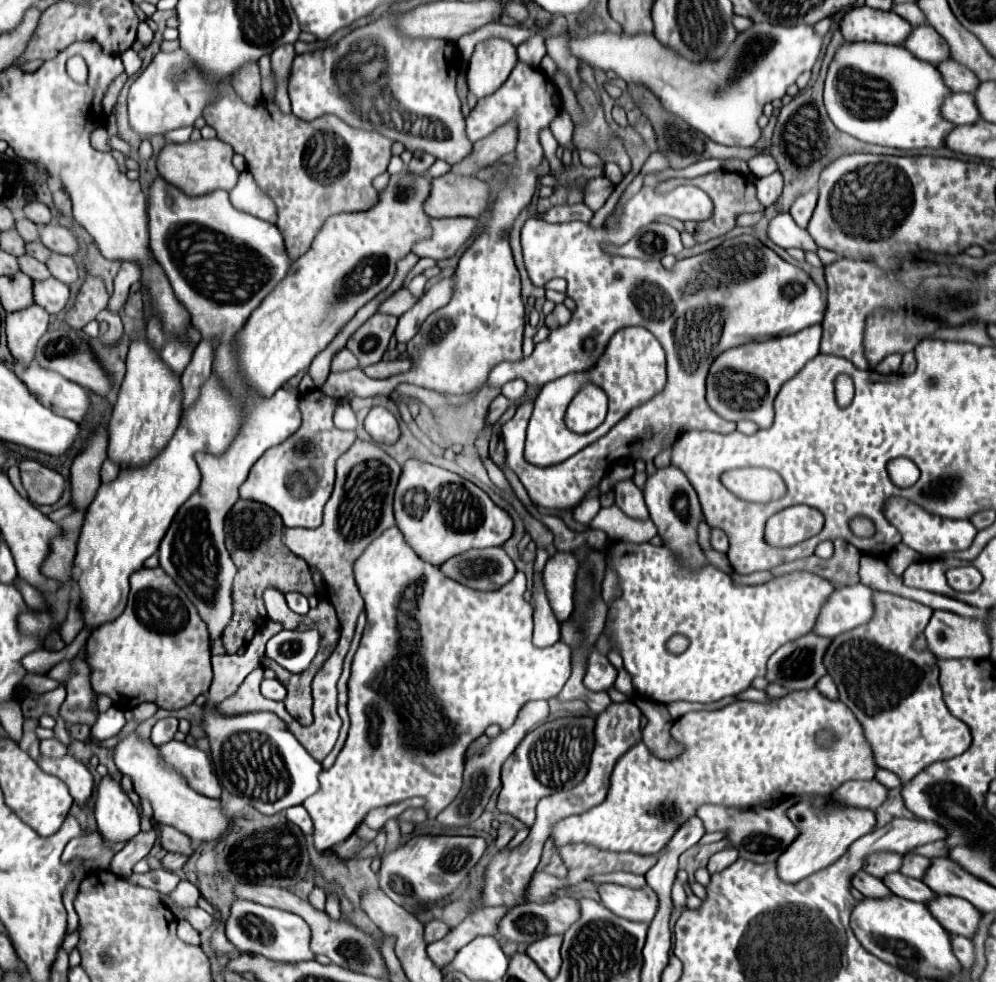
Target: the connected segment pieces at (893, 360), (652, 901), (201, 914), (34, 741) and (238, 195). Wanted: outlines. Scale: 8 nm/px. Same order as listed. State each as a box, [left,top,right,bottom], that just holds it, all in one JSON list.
[[876,354,902,374],[598,884,658,922],[183,908,214,933],[18,720,40,760],[230,170,276,224]]

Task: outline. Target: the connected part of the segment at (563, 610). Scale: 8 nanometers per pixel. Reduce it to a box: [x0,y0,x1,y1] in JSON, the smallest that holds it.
[542,552,578,622]

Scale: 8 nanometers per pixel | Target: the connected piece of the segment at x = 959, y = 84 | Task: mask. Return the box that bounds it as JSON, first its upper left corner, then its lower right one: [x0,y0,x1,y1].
[936,60,980,92]

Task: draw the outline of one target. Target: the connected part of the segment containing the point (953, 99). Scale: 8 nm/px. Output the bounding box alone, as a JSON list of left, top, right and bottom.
[940,94,980,126]

